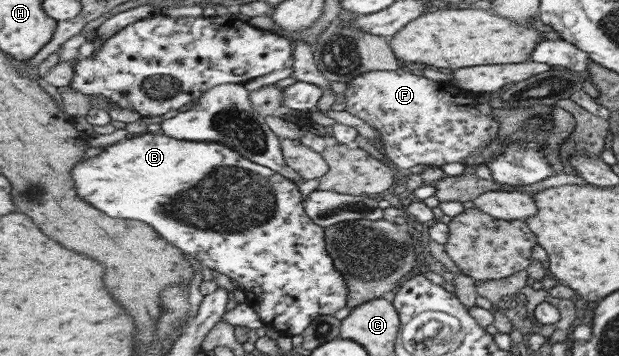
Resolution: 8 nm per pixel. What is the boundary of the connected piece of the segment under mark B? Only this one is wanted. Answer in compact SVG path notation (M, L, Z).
M152 132L129 136L122 142L107 146L97 156L93 156L92 159L74 167L74 181L76 181L78 195L82 199L86 199L90 205L104 211L106 215L110 215L110 217L122 215L122 219L144 221L144 223L154 227L164 239L200 261L203 267L212 268L214 271L228 276L233 283L244 291L246 303L261 315L265 325L275 327L282 334L287 336L302 335L316 317L334 315L348 305L350 295L348 281L344 279L344 275L336 267L334 258L330 255L329 248L326 247L325 228L314 223L314 220L309 217L309 213L306 212L299 185L285 175L270 169L270 167L258 165L258 163L242 157L238 151L234 151L234 148L228 145L222 145L222 143L216 143L216 141L198 143L196 141L194 143L192 141L178 141L178 139L169 135L158 135Z

